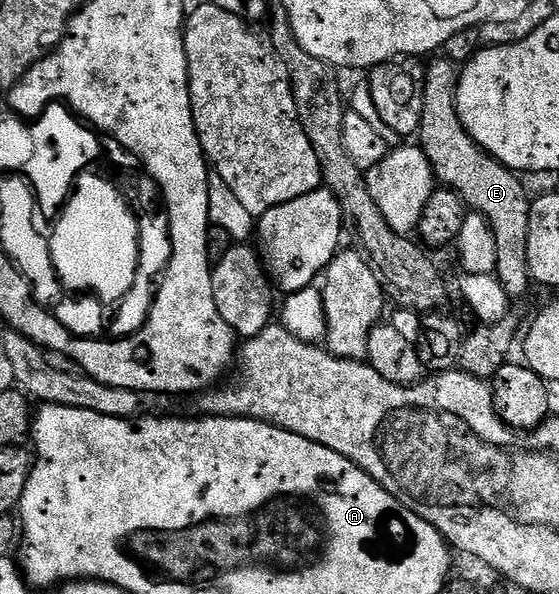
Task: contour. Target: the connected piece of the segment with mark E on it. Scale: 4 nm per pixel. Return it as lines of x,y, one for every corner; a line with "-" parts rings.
439,59
431,65
427,64
425,71
424,115
420,119
420,127
416,134
420,147
424,155
428,155
428,163
434,168
437,184
447,189
455,189
467,207
488,219
490,230
496,235
497,279
506,288
507,297
522,297
532,289
526,254
531,194
526,194
526,189
522,186
523,178
515,170
506,168
495,157
485,153
460,123
460,73
454,62

